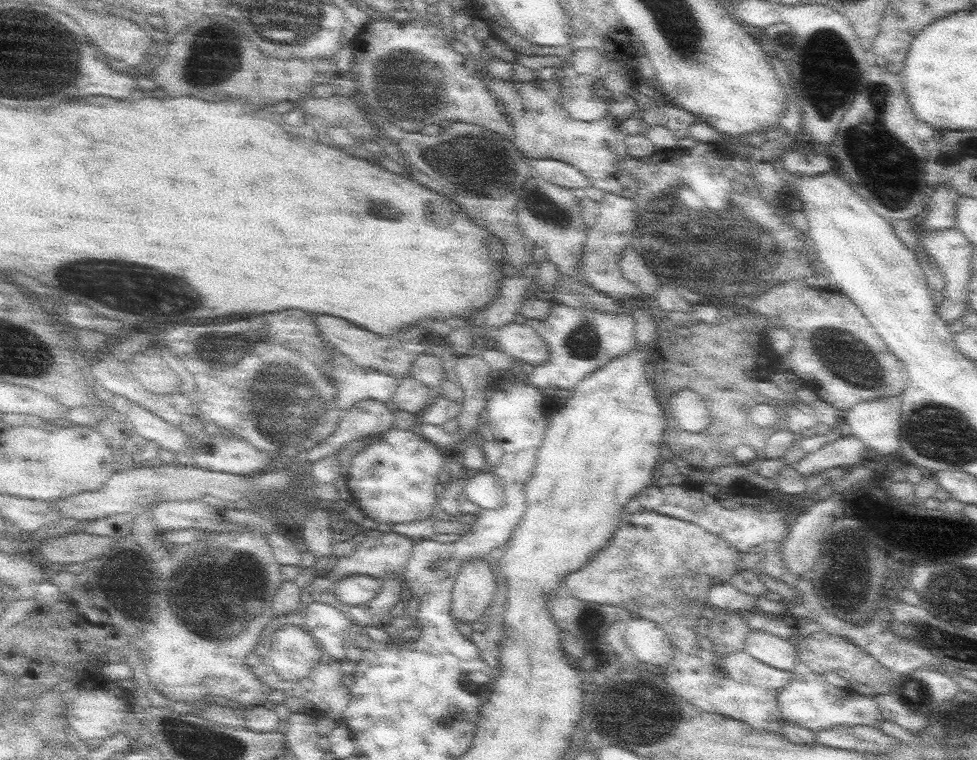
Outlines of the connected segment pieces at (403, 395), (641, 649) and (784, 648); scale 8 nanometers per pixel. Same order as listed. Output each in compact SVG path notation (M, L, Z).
M409 376L399 380L393 398L394 405L406 412L420 415L432 402L429 388L417 378Z
M634 616L625 632L626 644L641 662L666 667L673 659L673 644L661 626Z
M752 630L743 648L756 660L779 670L794 671L799 661L797 642L785 639L765 630Z

